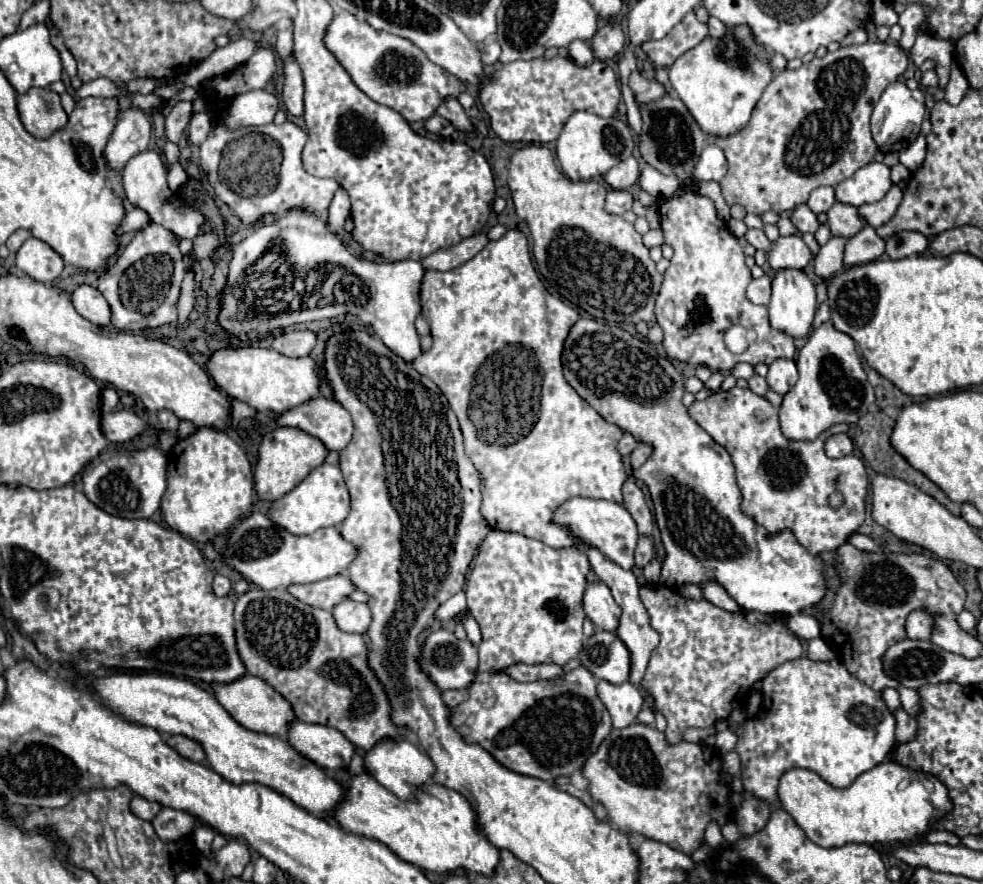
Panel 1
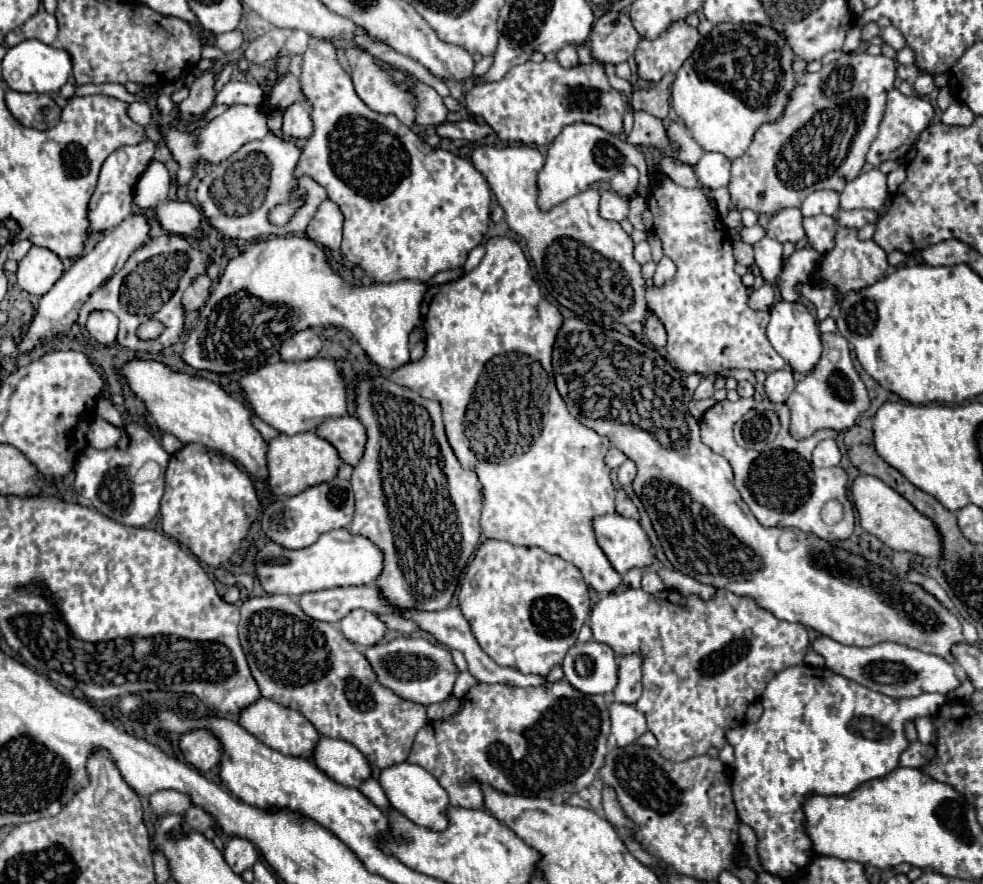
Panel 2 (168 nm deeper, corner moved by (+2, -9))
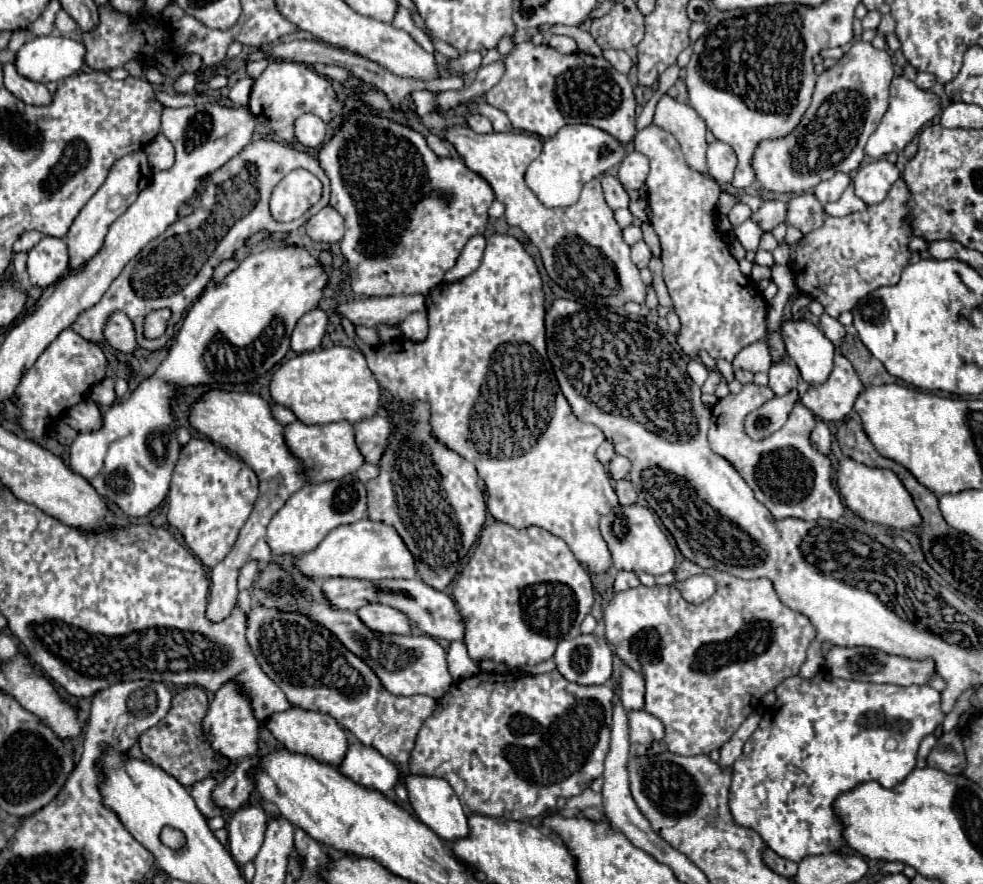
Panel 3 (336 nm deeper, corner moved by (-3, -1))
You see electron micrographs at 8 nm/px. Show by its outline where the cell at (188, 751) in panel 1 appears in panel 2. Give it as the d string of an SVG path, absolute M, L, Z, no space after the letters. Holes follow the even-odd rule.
M197 729L197 731L181 735L179 751L183 753L185 761L197 767L199 771L207 771L215 767L221 759L219 741L205 729Z

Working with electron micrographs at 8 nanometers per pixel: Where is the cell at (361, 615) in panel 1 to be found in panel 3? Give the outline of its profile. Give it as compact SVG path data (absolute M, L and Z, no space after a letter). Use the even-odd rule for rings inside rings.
M364 605L358 609L360 619L374 631L378 633L398 633L398 635L410 635L412 625L410 619L388 605Z

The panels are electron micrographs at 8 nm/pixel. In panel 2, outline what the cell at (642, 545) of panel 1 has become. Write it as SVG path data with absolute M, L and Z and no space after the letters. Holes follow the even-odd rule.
M635 567L635 569L631 569L631 571L627 571L627 573L623 575L623 583L625 583L627 587L635 587L635 589L637 589L637 587L641 585L643 573L645 573L643 567Z

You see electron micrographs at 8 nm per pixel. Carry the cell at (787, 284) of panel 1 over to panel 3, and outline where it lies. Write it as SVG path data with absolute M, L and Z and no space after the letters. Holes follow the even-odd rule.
M786 321L782 339L808 385L822 385L834 367L834 345L810 321Z

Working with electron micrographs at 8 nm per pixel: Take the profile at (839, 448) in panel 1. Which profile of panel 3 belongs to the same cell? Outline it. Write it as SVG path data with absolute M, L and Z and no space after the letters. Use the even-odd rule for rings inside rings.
M816 421L816 427L810 433L810 443L814 449L818 449L820 453L828 455L830 453L830 441L832 441L832 433L826 427L824 421Z

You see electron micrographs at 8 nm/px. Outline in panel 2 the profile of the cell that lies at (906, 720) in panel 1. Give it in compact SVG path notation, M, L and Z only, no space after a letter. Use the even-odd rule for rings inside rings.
M911 741L909 747L901 753L901 759L899 759L899 765L901 767L923 767L925 763L929 763L935 755L935 749L933 745L923 745L921 741Z

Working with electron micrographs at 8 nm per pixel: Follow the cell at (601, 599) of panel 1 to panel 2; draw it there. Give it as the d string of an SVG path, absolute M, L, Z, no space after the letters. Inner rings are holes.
M641 588L609 593L591 609L589 627L593 639L609 645L617 657L641 651L643 695L635 707L645 713L647 727L657 737L661 755L669 761L685 761L695 755L705 755L709 747L721 749L725 745L725 733L743 723L747 707L761 697L765 685L781 669L801 665L809 651L805 625L781 621L757 607L751 597L737 597L727 589L717 589L717 597L707 603L697 595L685 597L669 589L655 595L649 595Z

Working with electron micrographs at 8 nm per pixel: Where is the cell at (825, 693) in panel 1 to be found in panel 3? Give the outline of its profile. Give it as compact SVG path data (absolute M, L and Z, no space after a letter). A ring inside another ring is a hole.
M820 671L814 679L806 681L798 675L794 677L788 677L784 679L778 687L776 687L776 703L774 707L770 707L758 729L752 733L752 737L748 739L748 745L746 745L746 751L744 755L734 763L732 767L732 785L730 785L730 811L732 811L732 817L734 817L734 823L740 825L740 827L750 827L754 831L760 833L760 837L766 841L766 845L776 851L780 857L786 857L786 859L792 859L792 861L802 861L804 857L808 855L822 855L822 853L834 853L838 851L842 845L844 845L844 823L842 819L836 815L834 811L834 801L842 795L842 793L848 793L852 791L856 785L860 783L866 783L866 781L878 781L882 787L886 789L892 789L896 787L898 783L902 783L908 773L916 767L916 753L918 753L918 745L920 741L934 733L936 727L944 721L944 713L940 709L940 693L928 685L910 685L910 687L898 687L898 685L878 685L878 683L860 683L860 681L846 681L846 679L834 679L830 677L826 671ZM888 737L892 737L896 741L896 749L888 751L886 749L886 741Z

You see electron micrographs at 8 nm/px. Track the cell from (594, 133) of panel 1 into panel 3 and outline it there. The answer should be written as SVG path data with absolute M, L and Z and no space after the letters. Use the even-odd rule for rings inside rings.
M564 125L554 137L546 139L538 159L526 169L526 185L546 207L568 207L580 197L584 183L618 165L626 149L606 131L592 125Z

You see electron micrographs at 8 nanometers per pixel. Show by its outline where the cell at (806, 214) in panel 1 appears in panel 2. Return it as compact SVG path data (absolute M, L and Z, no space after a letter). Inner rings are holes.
M783 209L769 219L767 235L781 243L785 243L785 241L797 243L805 237L805 229L803 229L801 221L803 221L803 215L799 209Z

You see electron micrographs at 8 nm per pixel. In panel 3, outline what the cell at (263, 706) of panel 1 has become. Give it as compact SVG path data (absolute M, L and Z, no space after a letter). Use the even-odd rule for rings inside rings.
M292 707L290 711L284 713L274 713L266 719L266 727L272 731L272 735L292 753L308 755L314 757L316 761L340 767L342 757L348 751L348 735L346 731L330 717L324 713L314 713L314 711L304 711L300 707Z

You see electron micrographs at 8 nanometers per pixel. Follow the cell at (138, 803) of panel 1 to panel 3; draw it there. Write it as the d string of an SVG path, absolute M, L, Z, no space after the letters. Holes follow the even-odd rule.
M208 777L208 779L196 783L196 785L190 789L190 793L192 793L194 801L196 801L196 807L200 809L200 813L202 813L206 819L212 819L212 817L224 813L224 809L218 807L218 805L214 805L214 799L212 799L212 791L214 791L216 785L218 785L218 781L216 781L214 777Z

